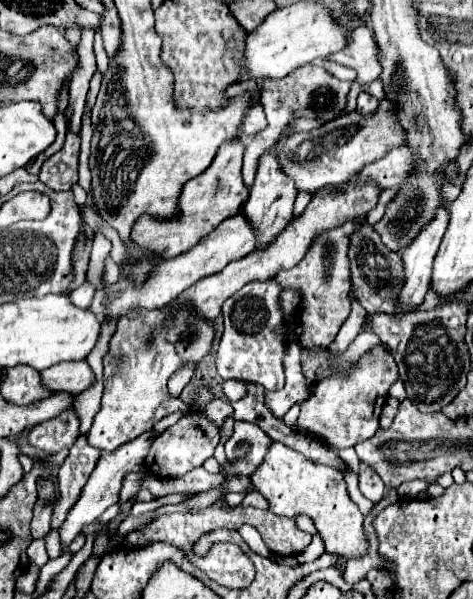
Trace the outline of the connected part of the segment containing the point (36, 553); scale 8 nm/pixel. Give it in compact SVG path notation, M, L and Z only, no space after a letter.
M44 539L32 540L32 544L28 546L26 553L29 558L29 563L36 566L42 566L48 560L48 556L44 552Z

